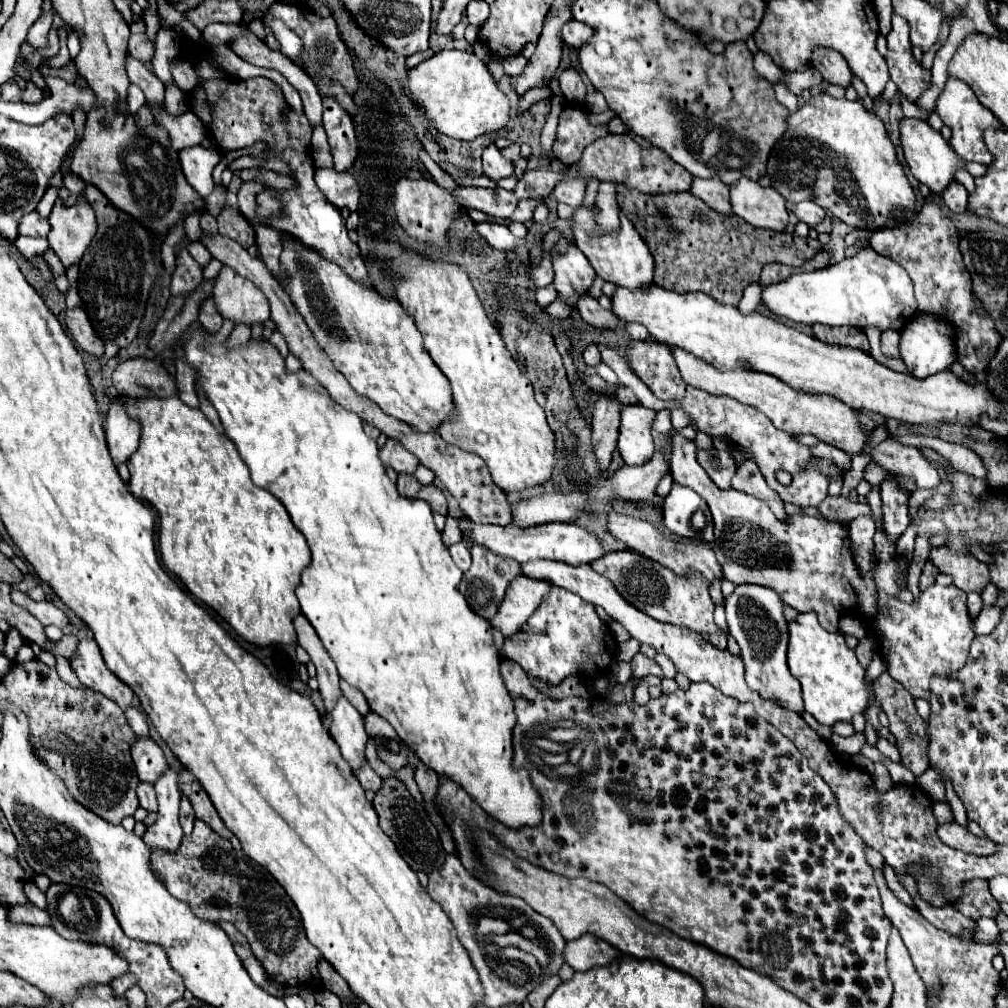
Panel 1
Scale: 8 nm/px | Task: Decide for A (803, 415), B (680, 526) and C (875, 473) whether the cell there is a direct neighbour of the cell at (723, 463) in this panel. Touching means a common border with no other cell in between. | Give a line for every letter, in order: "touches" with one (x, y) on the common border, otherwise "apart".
A: apart
B: apart
C: apart

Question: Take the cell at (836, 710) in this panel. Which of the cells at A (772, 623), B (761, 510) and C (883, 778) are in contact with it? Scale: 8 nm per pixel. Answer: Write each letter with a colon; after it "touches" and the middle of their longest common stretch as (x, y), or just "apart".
A: touches (790, 669)
B: touches (818, 621)
C: apart

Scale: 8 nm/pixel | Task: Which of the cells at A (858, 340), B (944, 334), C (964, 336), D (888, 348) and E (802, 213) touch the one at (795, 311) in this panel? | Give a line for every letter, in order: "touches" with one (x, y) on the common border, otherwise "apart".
A: touches (837, 325)
B: touches (908, 321)
C: touches (904, 270)
D: touches (891, 329)
E: apart

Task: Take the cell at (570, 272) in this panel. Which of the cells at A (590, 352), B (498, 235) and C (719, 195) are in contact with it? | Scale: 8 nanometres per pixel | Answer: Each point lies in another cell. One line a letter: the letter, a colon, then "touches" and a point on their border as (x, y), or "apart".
A: apart
B: apart
C: apart

